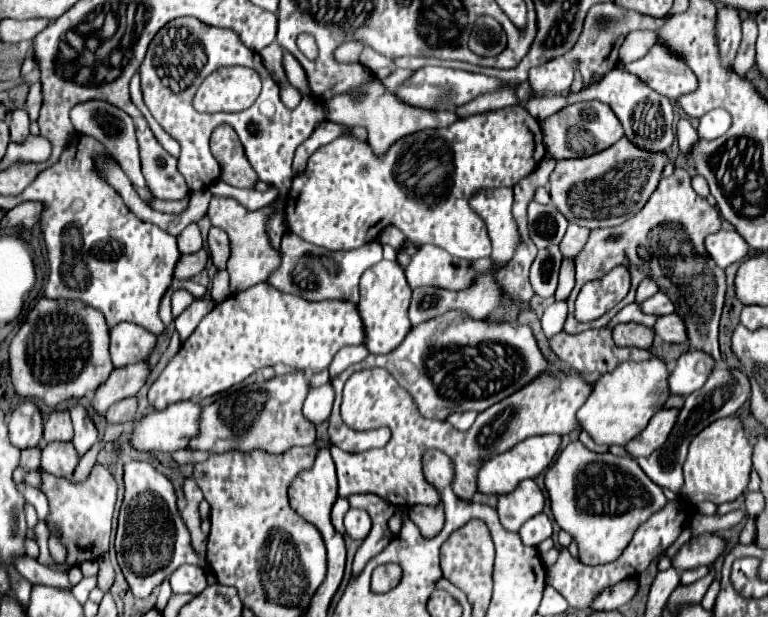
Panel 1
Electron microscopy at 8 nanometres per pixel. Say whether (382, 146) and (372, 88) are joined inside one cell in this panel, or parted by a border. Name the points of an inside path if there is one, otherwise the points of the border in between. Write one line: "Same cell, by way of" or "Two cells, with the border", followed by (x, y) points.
Same cell, by way of (386, 140)

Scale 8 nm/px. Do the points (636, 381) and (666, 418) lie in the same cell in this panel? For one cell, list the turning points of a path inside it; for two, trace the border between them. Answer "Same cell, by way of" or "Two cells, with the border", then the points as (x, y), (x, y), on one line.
Two cells, with the border (626, 447), (630, 440), (636, 438), (646, 428), (648, 422), (656, 415), (656, 412), (659, 412), (664, 407)

